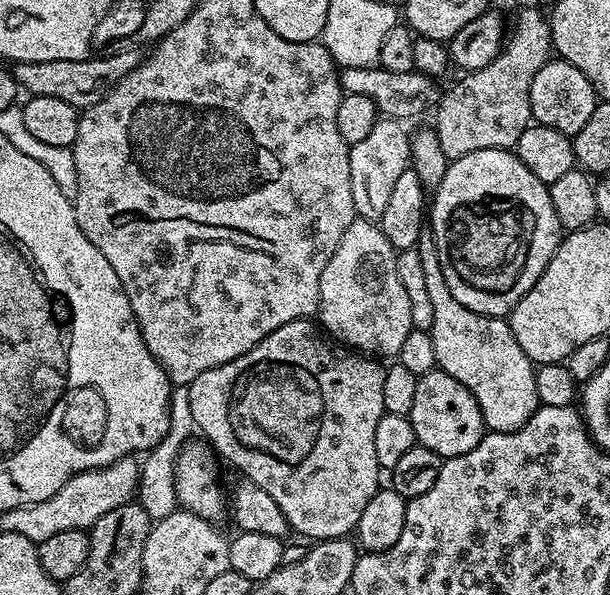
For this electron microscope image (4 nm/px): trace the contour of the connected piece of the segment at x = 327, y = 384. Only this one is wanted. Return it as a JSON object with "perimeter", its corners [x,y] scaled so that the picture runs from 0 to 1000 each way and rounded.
{"perimeter":[[[489,534],[434,565],[408,592],[362,612],[356,618],[343,618],[343,625],[330,625],[323,639],[316,639],[310,649],[310,674],[320,721],[336,738],[341,750],[367,778],[387,783],[397,802],[408,805],[421,820],[434,820],[441,834],[461,861],[467,861],[467,874],[479,892],[498,897],[508,908],[528,908],[531,904],[566,904],[580,892],[585,874],[592,874],[592,859],[605,840],[625,822],[625,792],[618,780],[618,758],[611,748],[611,731],[618,726],[618,706],[625,706],[630,696],[631,672],[625,661],[625,650],[631,647],[631,615],[626,607],[603,598],[593,592],[584,592],[561,578],[551,578],[538,571],[526,560],[525,550],[515,539],[502,534]]]}

